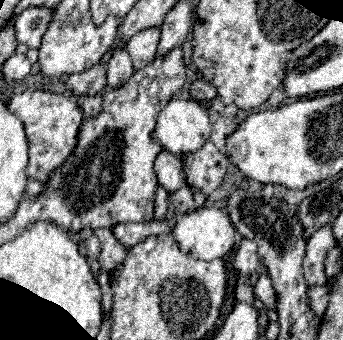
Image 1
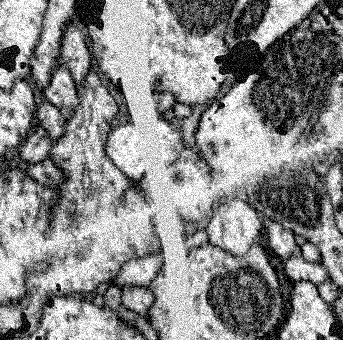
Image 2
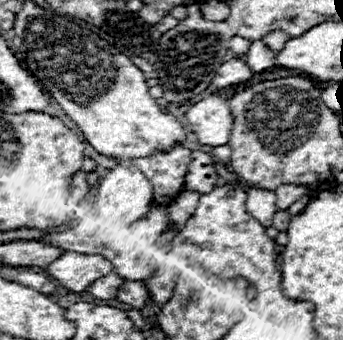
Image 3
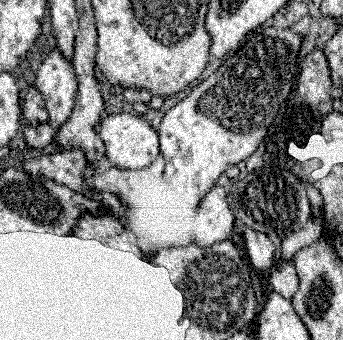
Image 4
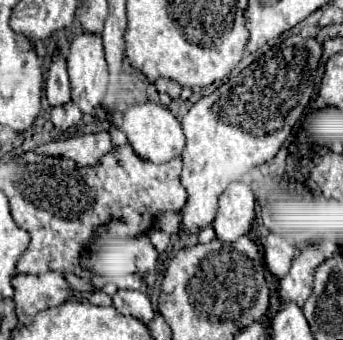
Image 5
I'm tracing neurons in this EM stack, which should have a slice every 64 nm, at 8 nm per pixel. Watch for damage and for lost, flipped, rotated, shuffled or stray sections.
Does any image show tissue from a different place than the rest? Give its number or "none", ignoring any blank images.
none

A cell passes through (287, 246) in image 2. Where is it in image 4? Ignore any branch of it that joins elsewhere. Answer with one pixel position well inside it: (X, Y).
(260, 250)

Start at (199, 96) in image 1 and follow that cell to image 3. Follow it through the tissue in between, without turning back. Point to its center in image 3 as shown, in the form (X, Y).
(79, 188)

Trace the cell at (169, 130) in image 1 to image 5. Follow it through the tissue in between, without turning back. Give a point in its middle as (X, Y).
(156, 136)

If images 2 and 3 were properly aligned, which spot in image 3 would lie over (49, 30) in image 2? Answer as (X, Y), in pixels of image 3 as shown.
(22, 276)

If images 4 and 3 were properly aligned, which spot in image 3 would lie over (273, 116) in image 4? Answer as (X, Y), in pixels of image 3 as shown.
(104, 46)

